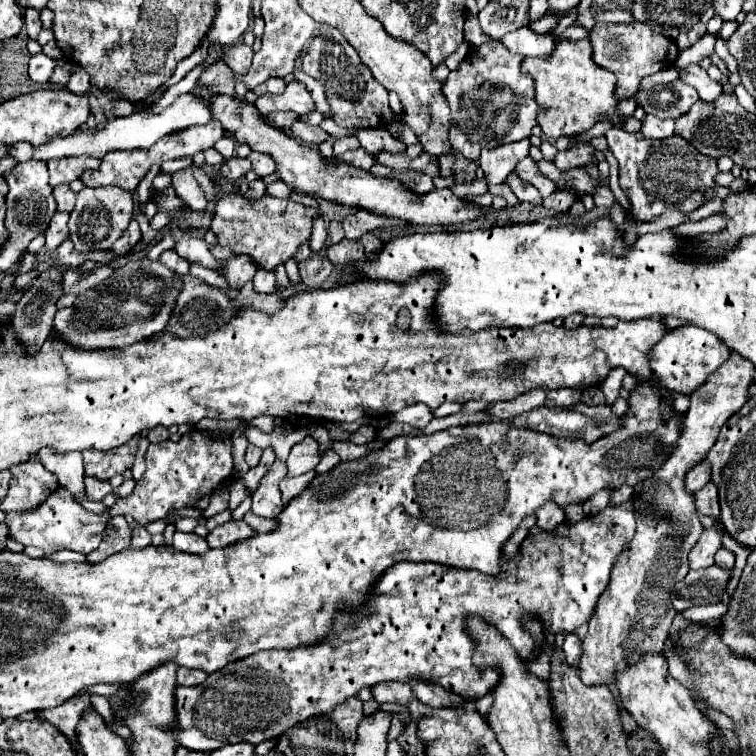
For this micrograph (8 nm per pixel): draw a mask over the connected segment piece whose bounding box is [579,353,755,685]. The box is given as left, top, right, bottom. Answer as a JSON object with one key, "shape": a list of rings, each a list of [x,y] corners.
{"shape":[[[731,353],[731,357],[715,373],[711,373],[707,383],[691,395],[691,407],[685,415],[683,433],[671,457],[657,469],[655,475],[643,481],[637,499],[643,499],[651,511],[669,523],[669,531],[643,527],[643,511],[637,511],[635,537],[631,539],[631,545],[627,545],[627,549],[623,549],[623,553],[615,559],[611,581],[601,593],[595,613],[589,619],[589,633],[583,639],[583,655],[579,665],[581,679],[585,683],[611,685],[615,671],[633,665],[649,651],[665,649],[671,619],[677,613],[671,605],[671,589],[687,575],[687,555],[703,533],[703,525],[697,519],[693,493],[687,493],[685,487],[685,475],[709,453],[727,419],[745,405],[753,375],[753,363],[739,357],[739,353]]]}

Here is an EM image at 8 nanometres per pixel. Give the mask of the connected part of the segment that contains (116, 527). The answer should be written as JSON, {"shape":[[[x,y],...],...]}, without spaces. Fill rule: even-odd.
{"shape":[[[111,517],[107,523],[107,529],[103,533],[101,545],[87,555],[89,563],[99,563],[113,553],[119,553],[131,545],[131,529],[125,521],[125,517]]]}

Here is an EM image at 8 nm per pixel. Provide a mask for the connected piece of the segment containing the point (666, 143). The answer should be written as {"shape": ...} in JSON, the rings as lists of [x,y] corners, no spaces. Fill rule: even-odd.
{"shape":[[[609,129],[605,133],[609,149],[619,161],[619,185],[633,205],[633,217],[639,221],[651,221],[659,217],[667,207],[677,207],[685,213],[699,209],[705,201],[705,189],[715,185],[717,161],[695,151],[689,141],[673,135],[663,141],[651,141],[643,133],[627,133],[625,129]]]}

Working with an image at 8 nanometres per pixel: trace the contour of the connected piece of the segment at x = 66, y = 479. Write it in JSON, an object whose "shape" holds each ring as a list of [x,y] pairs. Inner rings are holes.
{"shape":[[[43,449],[39,453],[39,459],[43,463],[43,467],[47,471],[51,471],[57,479],[59,485],[69,489],[77,499],[81,499],[81,495],[85,495],[85,487],[83,487],[83,457],[81,453],[63,453],[63,455],[55,455],[51,449]]]}

